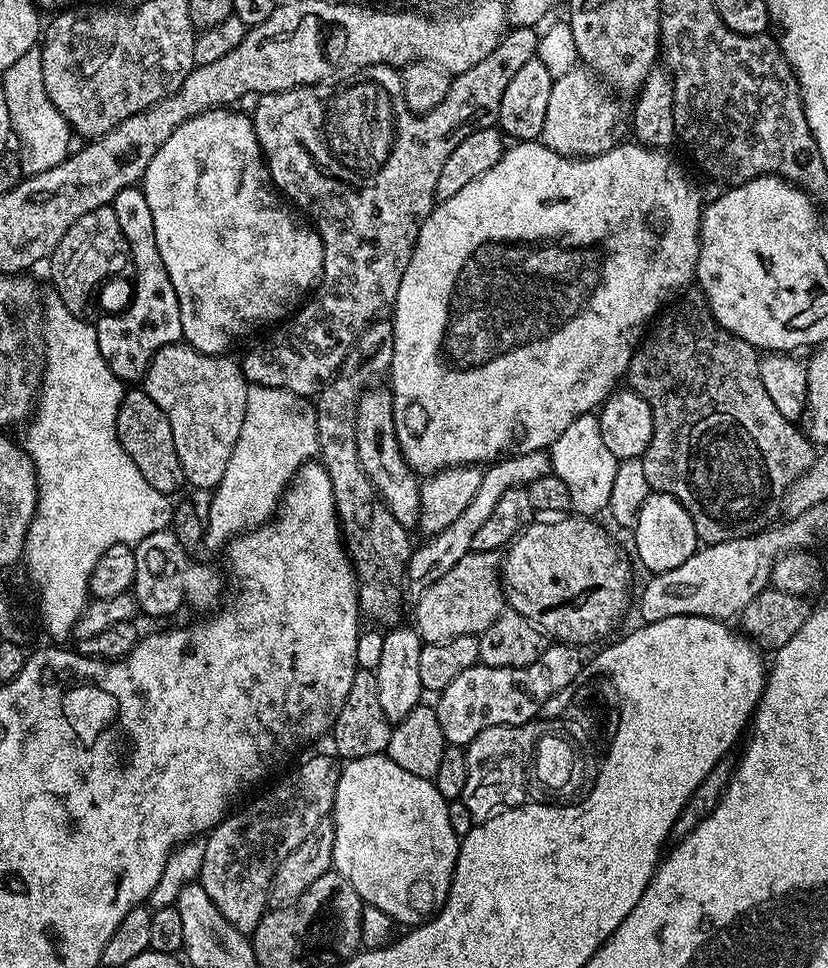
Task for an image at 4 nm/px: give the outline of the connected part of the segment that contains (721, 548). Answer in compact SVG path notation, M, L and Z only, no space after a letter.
M741 535L734 540L723 540L720 544L709 544L697 547L696 552L682 566L674 570L658 572L659 580L648 588L644 596L644 616L650 620L650 625L671 616L684 616L690 614L708 616L712 620L727 621L728 616L739 617L747 604L758 593L764 591L770 584L770 561L774 552L764 548L764 540L760 536Z

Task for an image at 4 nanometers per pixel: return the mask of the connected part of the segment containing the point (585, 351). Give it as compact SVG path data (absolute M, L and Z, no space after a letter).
M516 142L505 151L503 159L495 167L470 182L470 186L462 186L454 198L441 200L433 207L420 227L406 274L402 274L402 282L398 286L394 309L396 325L392 328L390 341L391 411L395 416L400 451L412 468L431 474L459 463L477 465L482 460L495 462L507 456L551 449L574 418L599 409L612 395L625 379L632 355L639 348L654 317L673 299L671 296L679 288L697 279L702 215L700 196L692 189L687 174L667 156L667 151L659 147L645 147L639 142L631 143L617 143L615 148L601 156L573 158L558 154L540 142Z

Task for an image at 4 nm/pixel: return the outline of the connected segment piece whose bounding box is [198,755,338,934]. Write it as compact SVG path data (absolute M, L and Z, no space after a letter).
M329 756L310 757L301 772L286 777L273 792L250 801L241 812L233 811L225 815L224 819L207 833L208 845L205 846L204 852L202 851L198 883L204 887L206 894L210 894L222 918L226 918L226 922L234 925L239 932L251 934L256 931L268 905L268 887L272 884L276 867L288 853L298 850L298 846L302 846L302 842L310 838L316 827L325 823L327 816L324 815L327 812L329 815L333 811L338 768L337 765L332 765L333 757Z

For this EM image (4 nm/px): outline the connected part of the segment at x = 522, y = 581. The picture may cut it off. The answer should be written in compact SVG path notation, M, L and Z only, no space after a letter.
M564 514L551 524L551 519L544 518L539 522L533 522L524 529L522 535L513 540L510 547L507 549L508 560L506 556L506 563L502 568L502 591L506 597L506 604L509 609L518 614L522 614L530 623L536 625L541 632L547 634L553 641L563 642L573 646L585 646L584 644L592 644L595 640L600 640L620 619L625 619L625 612L630 605L630 600L625 595L625 567L619 561L619 556L622 553L622 548L615 544L614 541L608 537L608 532L602 525L596 524L595 519L582 516L579 514Z

